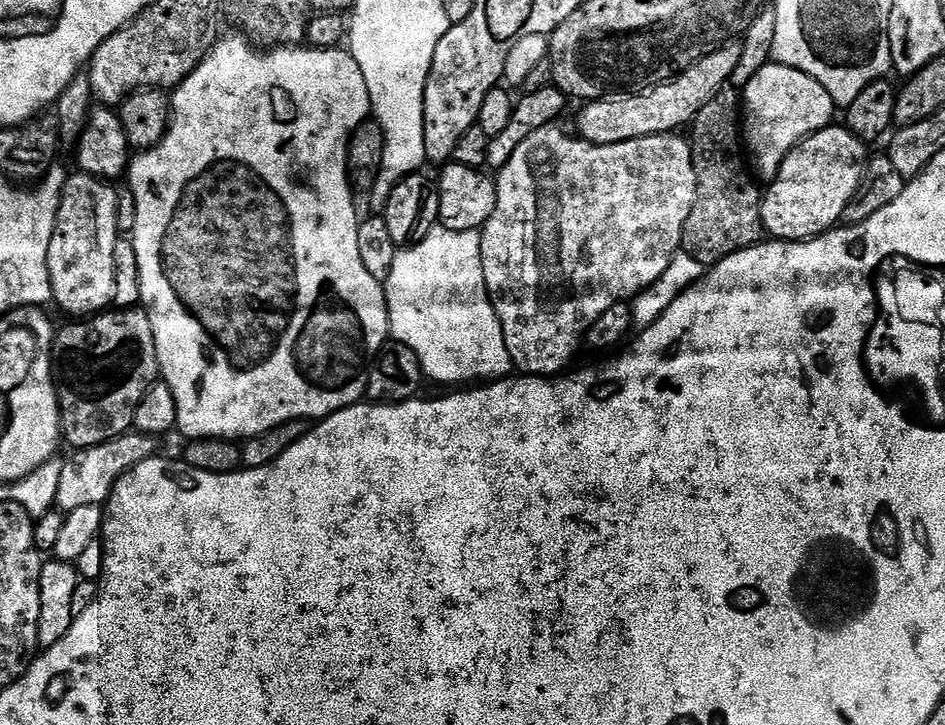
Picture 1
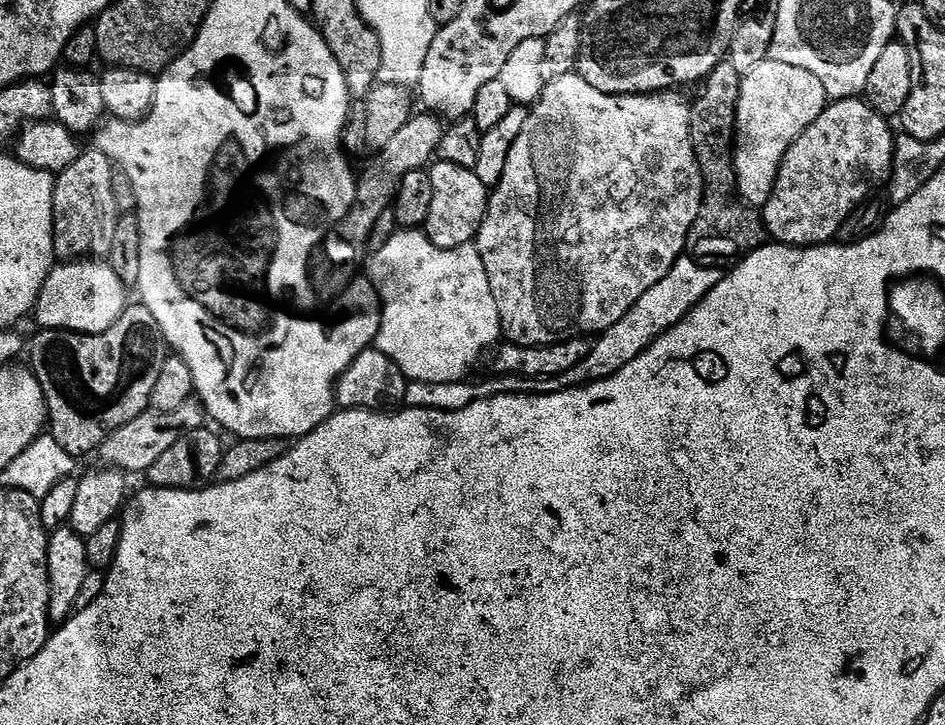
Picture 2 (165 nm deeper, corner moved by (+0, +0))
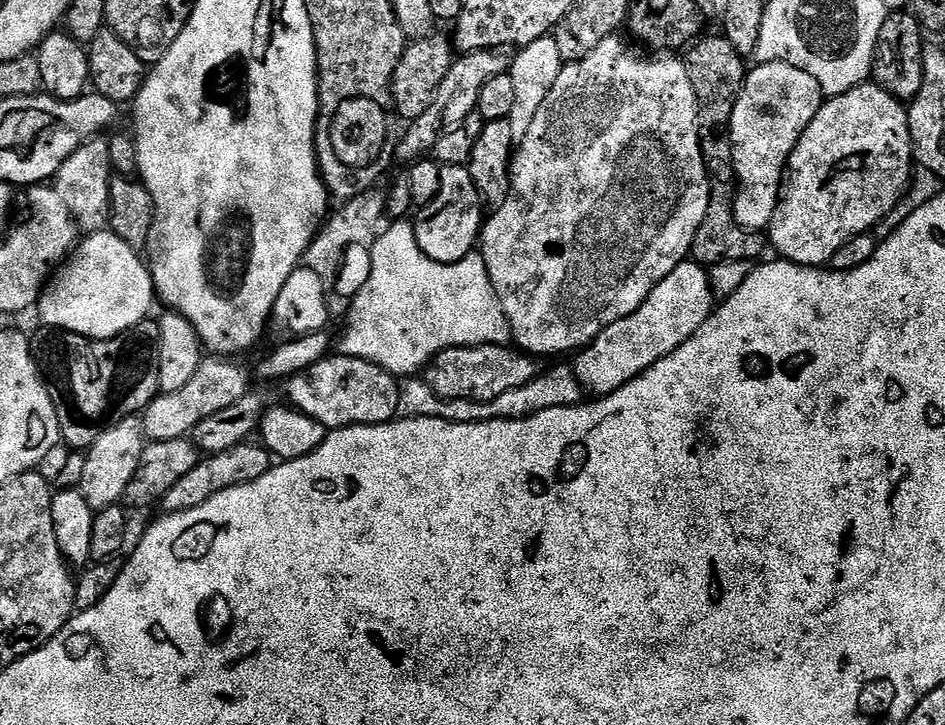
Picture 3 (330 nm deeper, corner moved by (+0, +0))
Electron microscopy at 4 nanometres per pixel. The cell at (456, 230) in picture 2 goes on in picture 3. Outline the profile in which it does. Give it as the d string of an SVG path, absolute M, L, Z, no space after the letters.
M443 165L442 186L438 186L438 194L434 194L434 202L419 209L420 217L414 220L418 246L434 262L453 264L466 258L477 247L480 233L486 219L486 209L480 203L480 195L474 186L474 178L470 178L467 167Z

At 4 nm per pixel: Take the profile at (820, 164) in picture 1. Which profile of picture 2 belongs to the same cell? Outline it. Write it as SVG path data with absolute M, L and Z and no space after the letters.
M863 98L832 100L814 126L790 146L778 170L774 190L762 209L767 235L775 243L790 244L793 248L835 241L846 218L892 174L897 137L892 136L888 124L891 123Z

